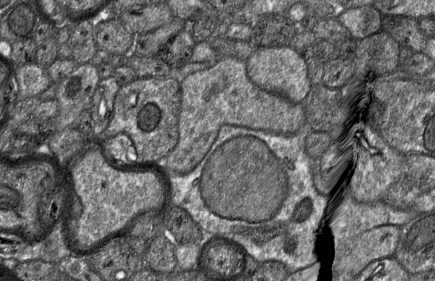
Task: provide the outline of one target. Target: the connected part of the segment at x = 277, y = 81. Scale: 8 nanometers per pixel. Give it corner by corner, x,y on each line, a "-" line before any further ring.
289,46
255,48
246,60
246,69
249,79
256,86
281,95
293,103
302,104
312,86
305,60

